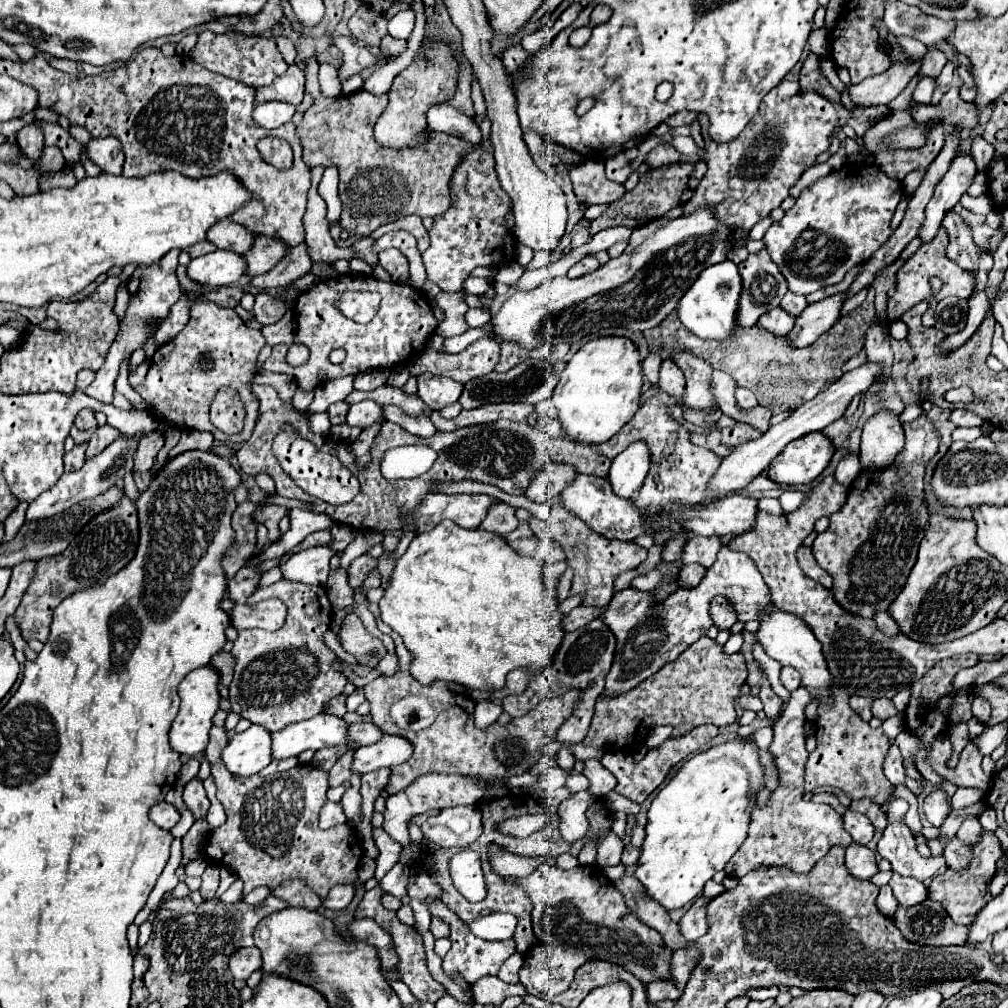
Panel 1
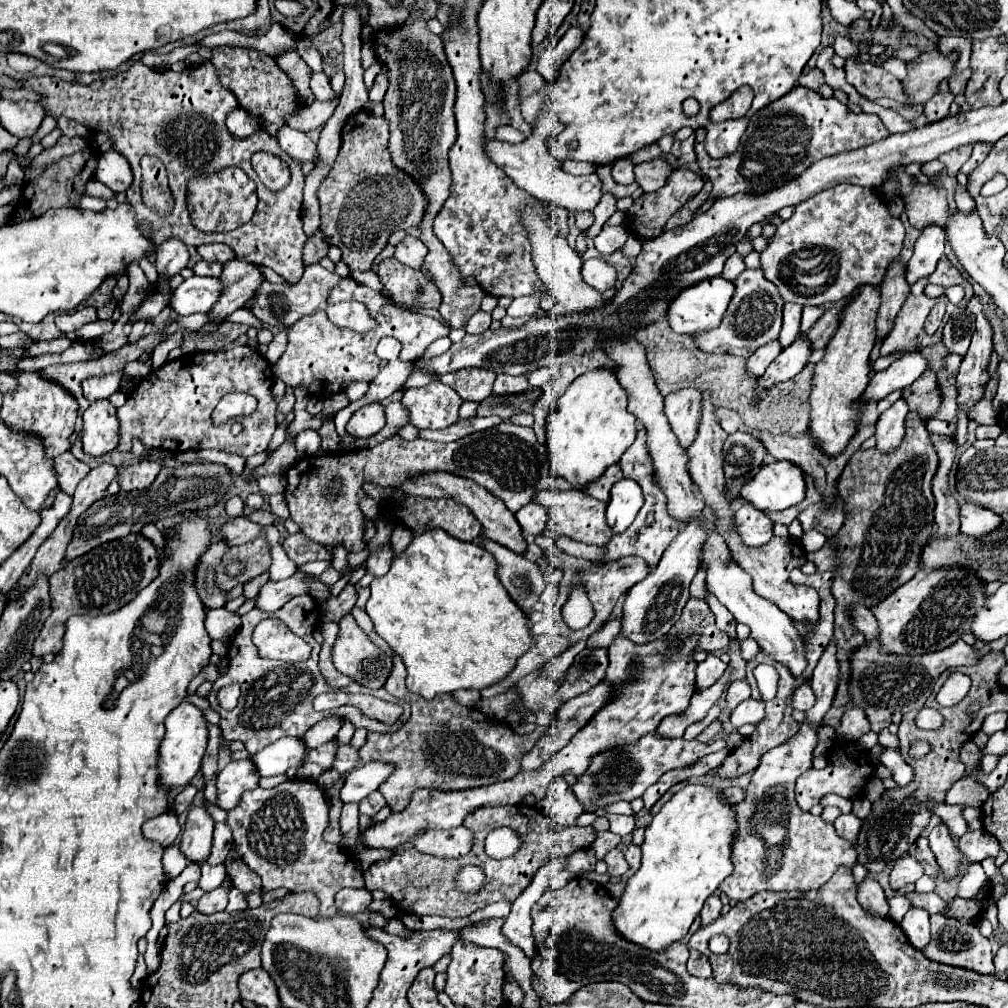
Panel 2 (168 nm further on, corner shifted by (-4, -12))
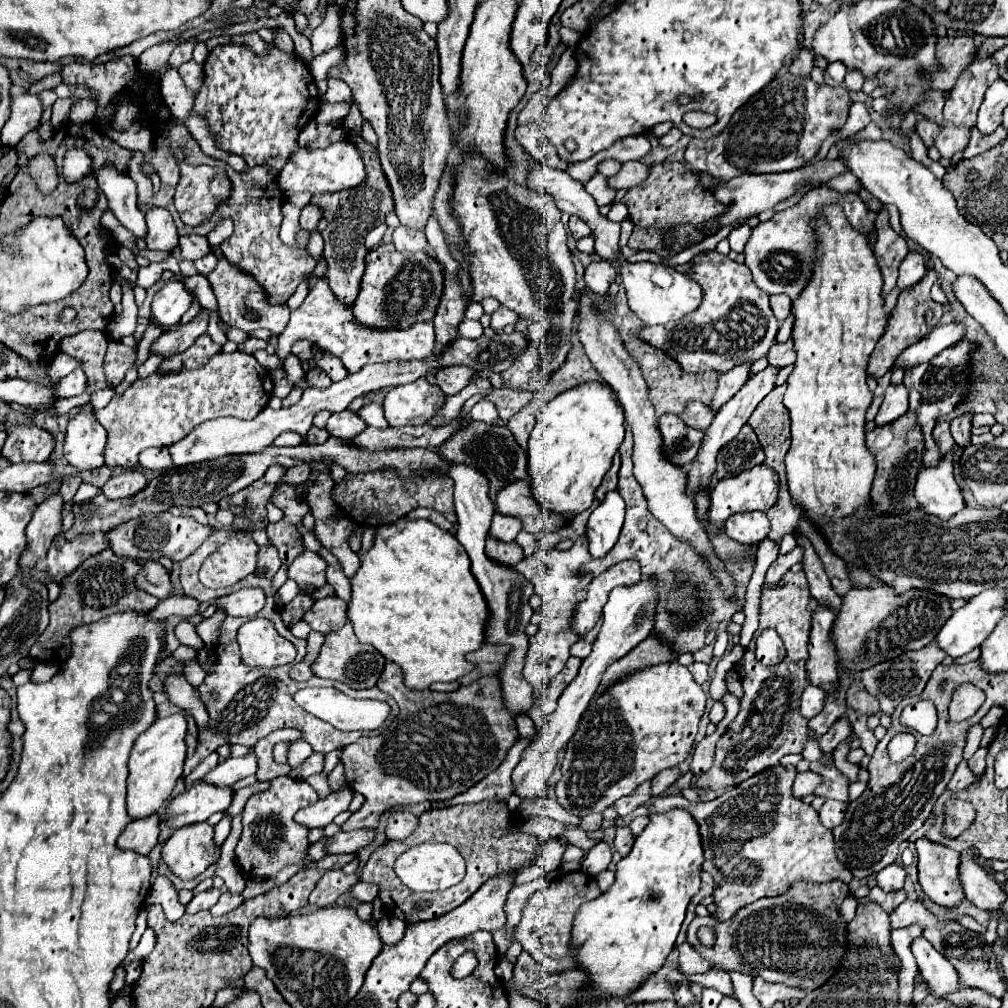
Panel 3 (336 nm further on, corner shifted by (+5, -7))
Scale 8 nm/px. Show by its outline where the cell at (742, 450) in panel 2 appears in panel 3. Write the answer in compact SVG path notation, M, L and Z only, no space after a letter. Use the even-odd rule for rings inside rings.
M743 425L741 433L717 455L715 475L717 479L733 477L761 463L763 463L763 449L757 441L757 435L749 425Z

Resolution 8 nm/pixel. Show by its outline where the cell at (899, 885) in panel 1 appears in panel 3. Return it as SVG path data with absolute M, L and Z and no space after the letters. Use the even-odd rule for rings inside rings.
M925 937L915 939L911 949L917 959L919 973L921 973L923 981L929 985L931 997L943 999L957 991L959 975L957 975L955 967L941 953L937 953Z

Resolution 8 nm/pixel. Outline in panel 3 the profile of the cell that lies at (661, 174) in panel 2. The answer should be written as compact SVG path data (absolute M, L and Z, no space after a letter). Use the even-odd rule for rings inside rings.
M627 161L623 163L621 171L615 177L607 177L607 185L615 191L619 189L631 189L633 185L639 185L645 179L645 173L649 171L647 165L643 165L641 161Z

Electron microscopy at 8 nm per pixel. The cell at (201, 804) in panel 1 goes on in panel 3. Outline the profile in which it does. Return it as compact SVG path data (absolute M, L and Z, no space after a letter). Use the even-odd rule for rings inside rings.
M201 823L179 829L165 841L161 859L179 879L195 879L219 859L219 845L213 839L213 827Z

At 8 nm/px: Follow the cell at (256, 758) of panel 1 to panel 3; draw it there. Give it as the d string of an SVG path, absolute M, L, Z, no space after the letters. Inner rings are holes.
M195 783L181 795L173 797L169 807L161 815L161 821L165 821L171 829L203 823L213 813L225 811L231 805L231 797L233 789L209 789L209 785Z

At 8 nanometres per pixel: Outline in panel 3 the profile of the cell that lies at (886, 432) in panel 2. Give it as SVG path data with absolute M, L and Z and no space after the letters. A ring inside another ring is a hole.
M889 385L885 393L885 401L875 417L877 425L885 425L889 421L899 419L909 409L907 401L909 401L909 391L905 389L905 385Z

